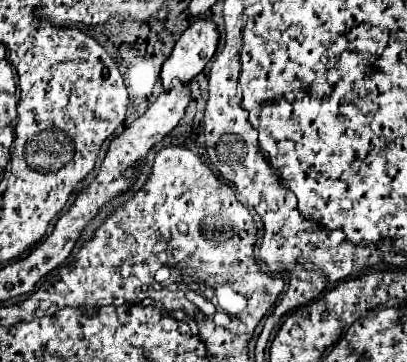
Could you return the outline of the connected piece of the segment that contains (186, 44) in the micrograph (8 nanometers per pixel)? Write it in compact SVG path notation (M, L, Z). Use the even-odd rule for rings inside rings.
M195 21L191 27L183 31L179 41L175 43L171 55L163 63L161 81L163 89L173 89L173 81L189 83L195 75L199 75L209 59L213 57L219 41L219 31L213 21Z

